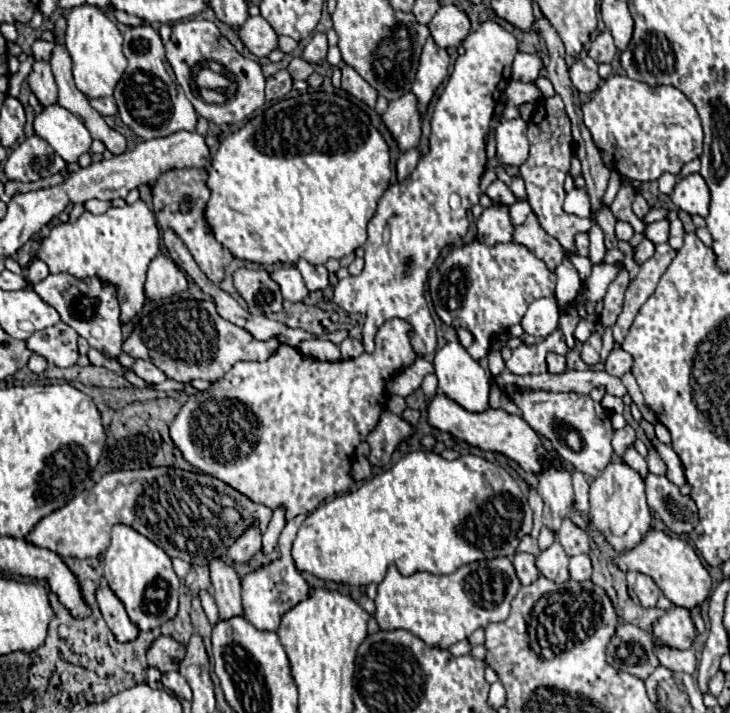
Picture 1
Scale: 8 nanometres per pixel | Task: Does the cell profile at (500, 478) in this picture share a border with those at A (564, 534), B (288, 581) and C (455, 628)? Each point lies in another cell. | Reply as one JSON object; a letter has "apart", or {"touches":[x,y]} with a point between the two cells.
{"A":"apart","B":{"touches":[294,563]},"C":{"touches":[439,574]}}

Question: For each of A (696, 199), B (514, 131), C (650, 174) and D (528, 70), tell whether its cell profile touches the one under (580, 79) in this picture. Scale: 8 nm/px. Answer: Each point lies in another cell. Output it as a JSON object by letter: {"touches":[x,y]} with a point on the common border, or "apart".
{"A":"apart","B":"apart","C":{"touches":[597,87]},"D":"apart"}

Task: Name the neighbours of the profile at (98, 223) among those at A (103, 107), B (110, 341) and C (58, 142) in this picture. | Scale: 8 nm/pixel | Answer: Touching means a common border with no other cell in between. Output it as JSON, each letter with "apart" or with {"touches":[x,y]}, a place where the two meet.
{"A":"apart","B":{"touches":[102,285]},"C":"apart"}

